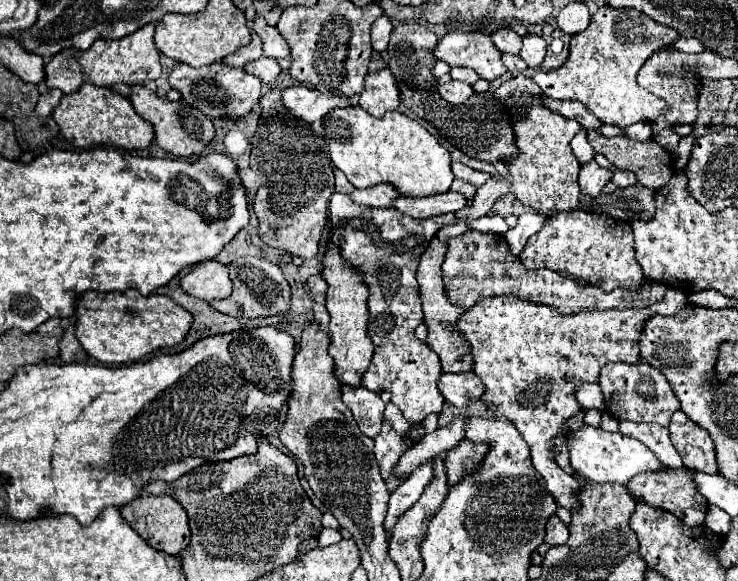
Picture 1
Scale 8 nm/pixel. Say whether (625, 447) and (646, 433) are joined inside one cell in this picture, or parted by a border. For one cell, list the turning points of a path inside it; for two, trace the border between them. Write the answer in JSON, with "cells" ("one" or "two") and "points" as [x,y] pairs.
{"cells":"two","points":[[619,431],[620,434],[635,438],[642,442],[642,444],[645,444],[656,455],[656,458],[660,459],[660,462],[669,466],[669,469]]}

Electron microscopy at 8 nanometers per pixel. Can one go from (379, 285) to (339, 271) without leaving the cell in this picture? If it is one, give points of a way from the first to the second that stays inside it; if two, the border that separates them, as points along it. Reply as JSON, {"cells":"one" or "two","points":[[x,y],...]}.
{"cells":"two","points":[[333,245],[340,249],[345,261],[350,262],[350,264],[353,264],[362,271],[364,280],[369,288],[369,311]]}

